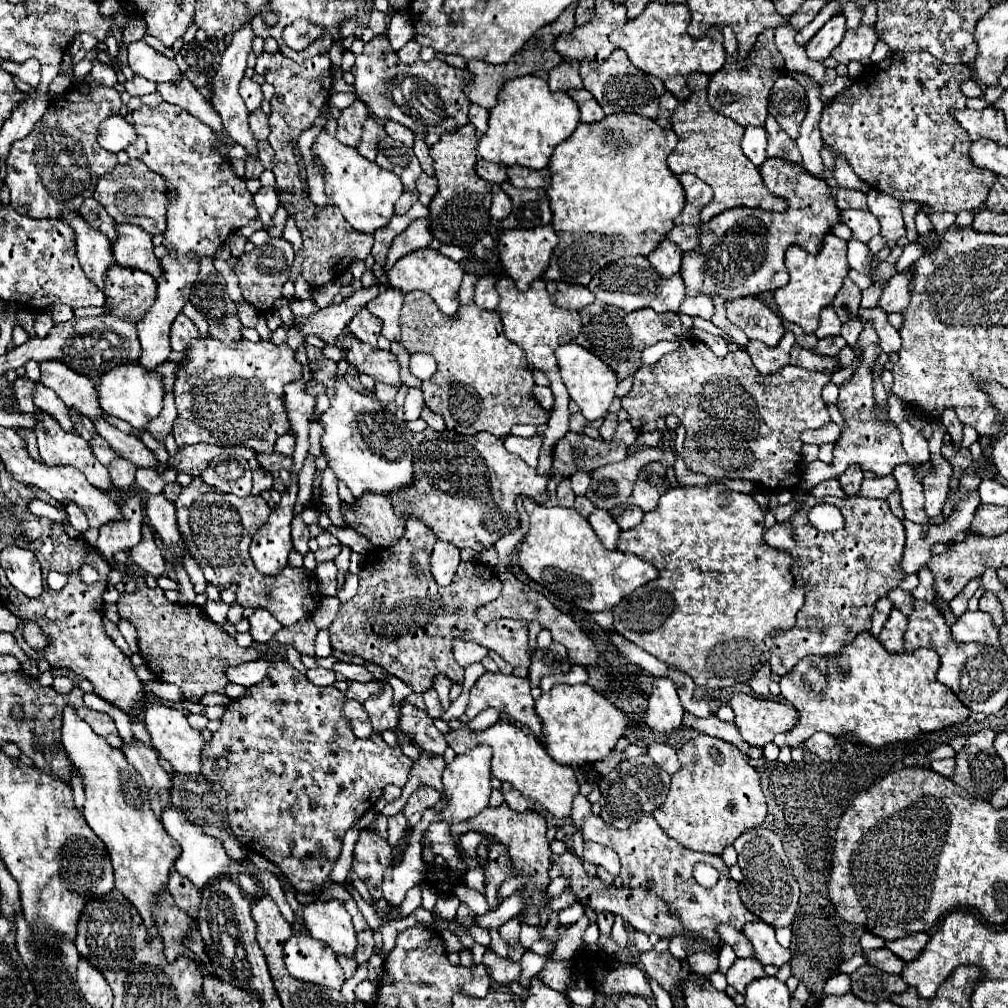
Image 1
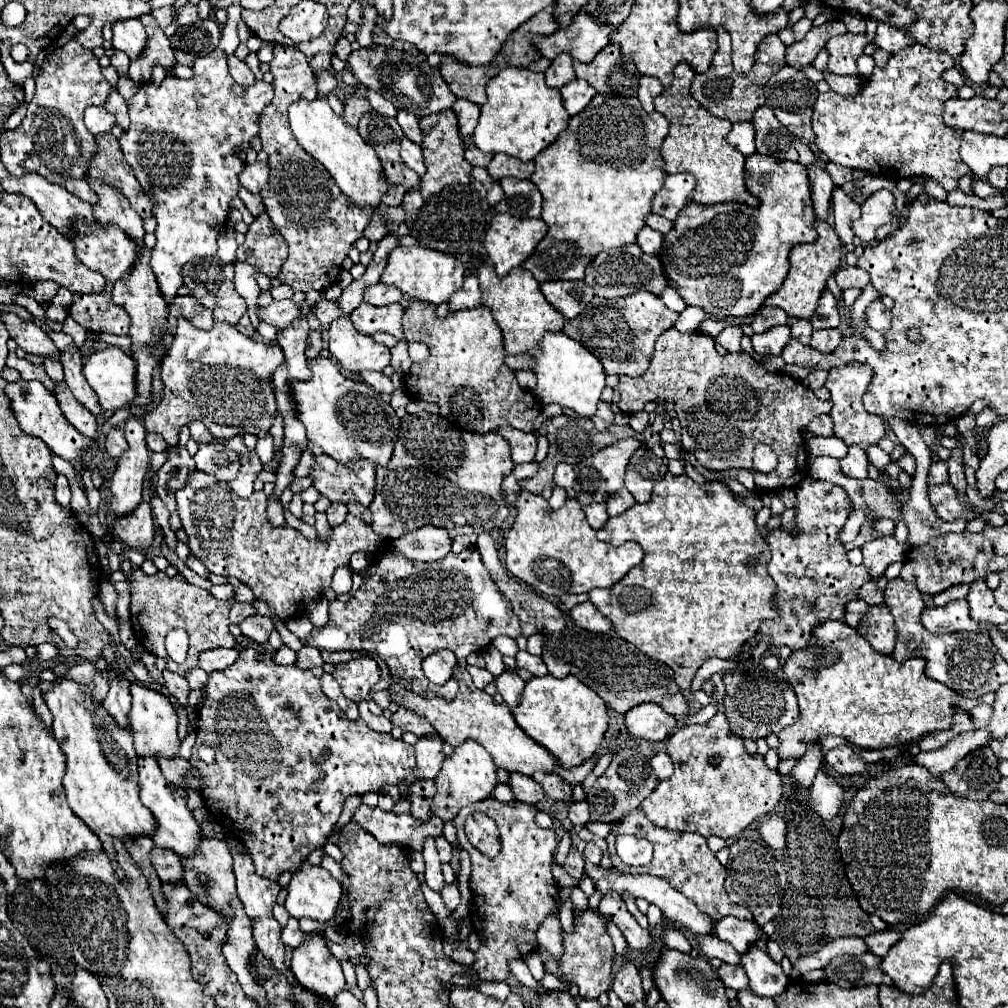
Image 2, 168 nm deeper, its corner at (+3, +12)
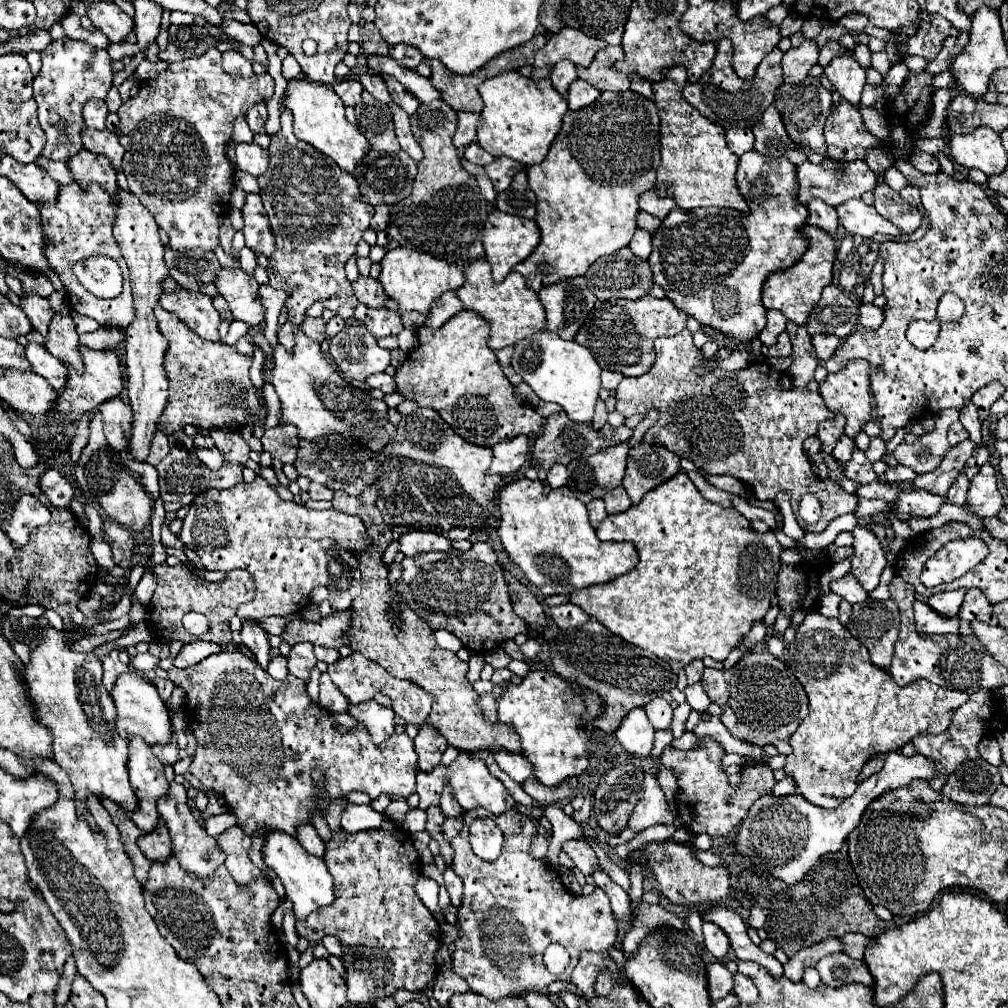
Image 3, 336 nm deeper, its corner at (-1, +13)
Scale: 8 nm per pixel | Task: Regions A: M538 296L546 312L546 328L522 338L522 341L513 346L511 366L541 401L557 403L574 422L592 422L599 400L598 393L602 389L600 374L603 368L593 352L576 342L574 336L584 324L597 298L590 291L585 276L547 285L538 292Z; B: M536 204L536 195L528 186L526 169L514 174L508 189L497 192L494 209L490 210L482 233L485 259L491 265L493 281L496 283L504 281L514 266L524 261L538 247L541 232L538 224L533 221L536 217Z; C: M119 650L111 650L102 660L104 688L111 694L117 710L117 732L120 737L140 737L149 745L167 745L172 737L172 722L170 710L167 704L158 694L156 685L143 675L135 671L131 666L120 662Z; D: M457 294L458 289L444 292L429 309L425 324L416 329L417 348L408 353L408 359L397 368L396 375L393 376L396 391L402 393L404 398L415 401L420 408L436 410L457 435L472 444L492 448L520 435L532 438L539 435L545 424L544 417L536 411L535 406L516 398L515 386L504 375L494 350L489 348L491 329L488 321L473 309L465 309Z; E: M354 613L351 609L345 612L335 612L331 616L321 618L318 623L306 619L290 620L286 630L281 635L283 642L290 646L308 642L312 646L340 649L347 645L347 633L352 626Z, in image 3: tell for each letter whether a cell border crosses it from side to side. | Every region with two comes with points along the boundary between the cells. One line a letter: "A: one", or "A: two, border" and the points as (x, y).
A: two, border (544, 330), (552, 330), (565, 339), (573, 340)
B: two, border (494, 209), (517, 214), (532, 220)
C: two, border (132, 669), (129, 672), (120, 674), (115, 679), (110, 691), (111, 693)
D: two, border (465, 309), (448, 318), (438, 328), (425, 324)
E: one

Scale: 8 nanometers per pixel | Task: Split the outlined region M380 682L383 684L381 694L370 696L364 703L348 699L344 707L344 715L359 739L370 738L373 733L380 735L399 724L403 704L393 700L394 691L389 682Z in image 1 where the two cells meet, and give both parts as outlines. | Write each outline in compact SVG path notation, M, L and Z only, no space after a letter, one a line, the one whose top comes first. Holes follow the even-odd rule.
M380 681L383 684L383 692L377 696L370 696L364 702L364 708L367 709L369 720L374 733L382 734L384 730L394 729L399 724L401 709L403 704L393 700L393 688L389 682Z
M348 699L344 707L344 715L350 722L353 734L357 738L370 738L373 735L374 730L367 709L364 708L364 703Z

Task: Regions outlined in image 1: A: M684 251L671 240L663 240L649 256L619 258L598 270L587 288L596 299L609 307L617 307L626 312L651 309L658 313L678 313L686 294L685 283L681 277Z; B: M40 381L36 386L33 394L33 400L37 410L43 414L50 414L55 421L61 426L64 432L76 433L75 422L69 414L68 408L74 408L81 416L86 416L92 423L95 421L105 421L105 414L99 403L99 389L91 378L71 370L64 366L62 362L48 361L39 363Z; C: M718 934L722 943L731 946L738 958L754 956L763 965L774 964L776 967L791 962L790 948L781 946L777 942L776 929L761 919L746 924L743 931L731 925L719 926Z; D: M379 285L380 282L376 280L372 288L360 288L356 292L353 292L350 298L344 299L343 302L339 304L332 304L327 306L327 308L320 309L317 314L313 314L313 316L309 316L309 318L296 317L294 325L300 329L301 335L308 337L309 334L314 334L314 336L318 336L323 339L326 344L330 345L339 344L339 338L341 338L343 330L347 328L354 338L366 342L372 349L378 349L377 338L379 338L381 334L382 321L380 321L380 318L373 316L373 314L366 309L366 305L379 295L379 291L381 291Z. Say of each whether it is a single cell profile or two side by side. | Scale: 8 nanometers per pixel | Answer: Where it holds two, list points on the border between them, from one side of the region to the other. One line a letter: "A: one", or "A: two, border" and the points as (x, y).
A: two, border (646, 257), (658, 274), (668, 277), (674, 273), (679, 273)
B: two, border (38, 382), (51, 389), (68, 407)
C: two, border (742, 931), (754, 947), (753, 955)
D: two, border (365, 307), (362, 306), (354, 314), (346, 323), (346, 327)

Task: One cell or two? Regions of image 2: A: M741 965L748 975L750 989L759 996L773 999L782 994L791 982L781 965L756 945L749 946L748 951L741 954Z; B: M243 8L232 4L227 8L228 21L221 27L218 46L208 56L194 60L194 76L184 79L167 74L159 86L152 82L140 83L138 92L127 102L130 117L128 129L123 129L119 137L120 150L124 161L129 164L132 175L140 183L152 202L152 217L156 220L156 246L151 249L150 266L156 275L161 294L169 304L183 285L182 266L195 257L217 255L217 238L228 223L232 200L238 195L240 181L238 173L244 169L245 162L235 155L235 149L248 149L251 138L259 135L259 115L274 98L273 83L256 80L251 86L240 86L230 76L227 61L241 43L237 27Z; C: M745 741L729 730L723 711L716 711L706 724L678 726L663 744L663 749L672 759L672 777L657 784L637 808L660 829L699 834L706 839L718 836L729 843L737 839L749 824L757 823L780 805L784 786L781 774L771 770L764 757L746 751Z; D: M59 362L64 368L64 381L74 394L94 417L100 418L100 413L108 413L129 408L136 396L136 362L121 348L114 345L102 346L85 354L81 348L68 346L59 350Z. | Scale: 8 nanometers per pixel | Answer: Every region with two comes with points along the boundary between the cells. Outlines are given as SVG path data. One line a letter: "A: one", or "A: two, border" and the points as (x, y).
A: one
B: one
C: one
D: two, border (86, 354), (82, 361), (82, 373), (95, 394), (97, 403), (103, 410)

